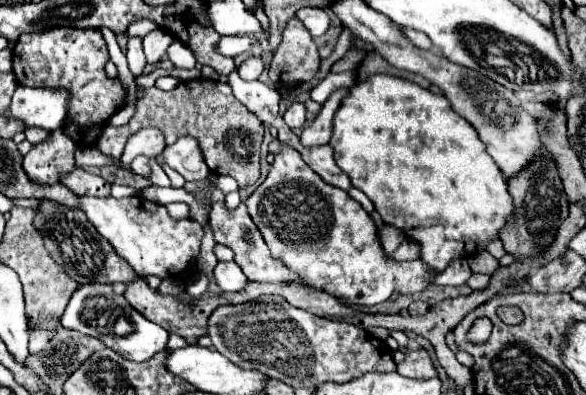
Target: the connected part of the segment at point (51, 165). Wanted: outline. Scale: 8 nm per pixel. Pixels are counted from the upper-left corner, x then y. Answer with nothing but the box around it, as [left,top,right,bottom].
[24,128,74,182]

